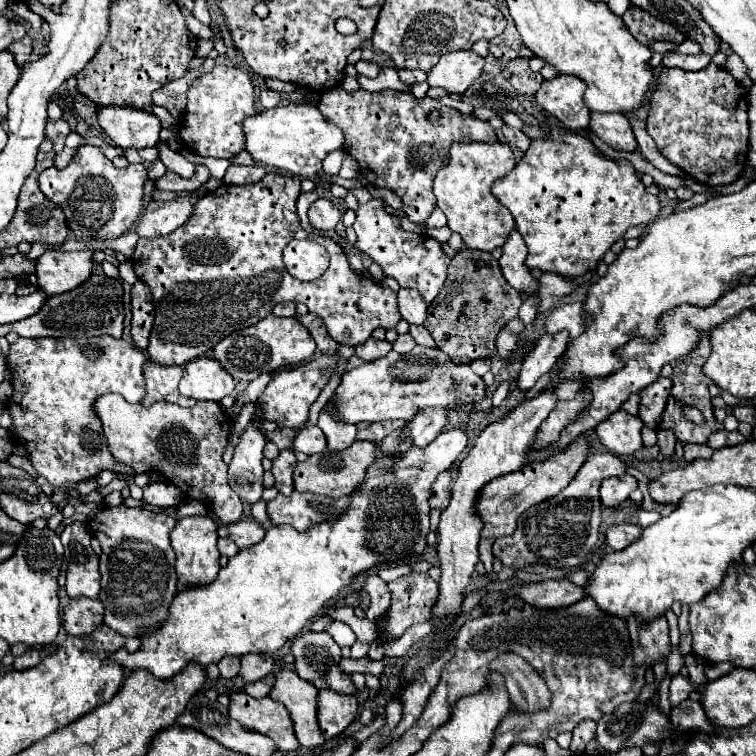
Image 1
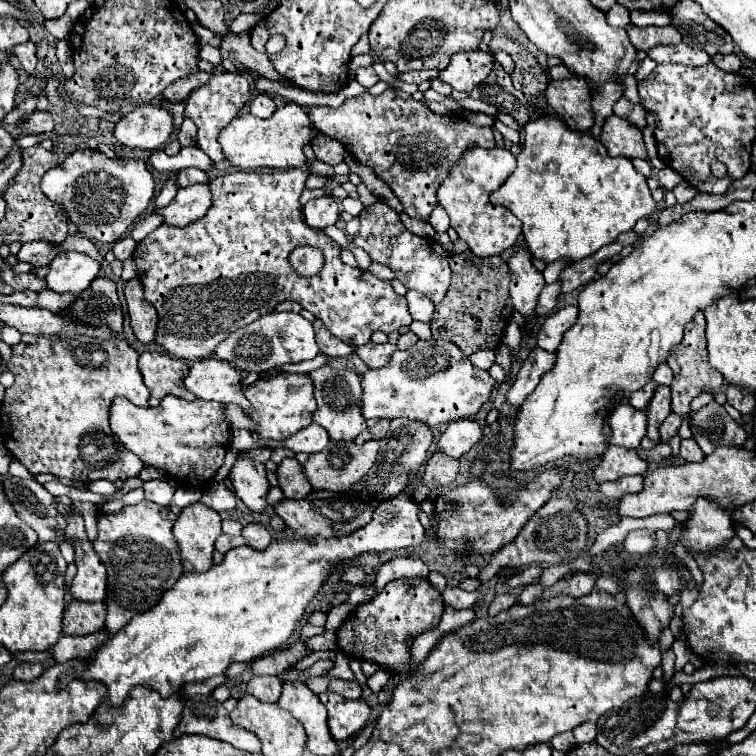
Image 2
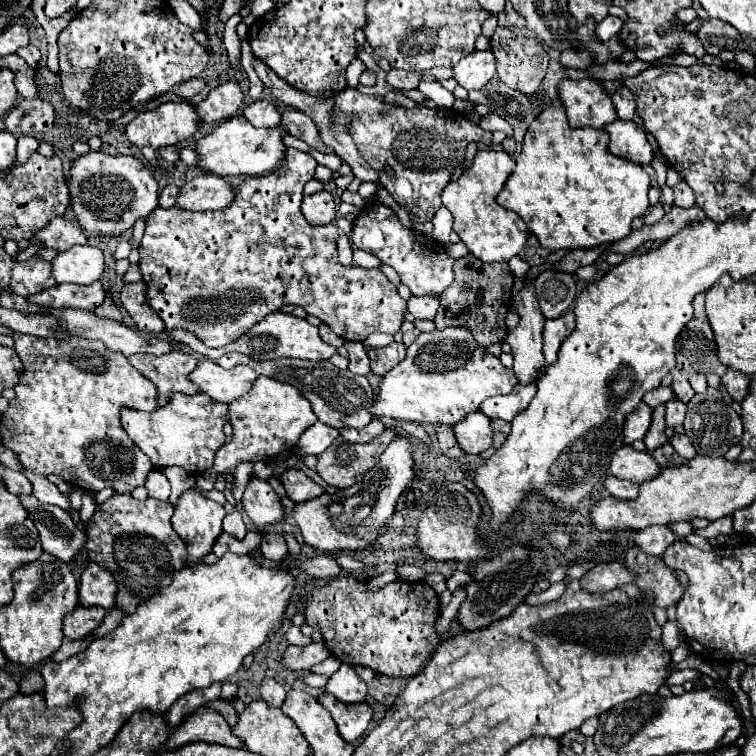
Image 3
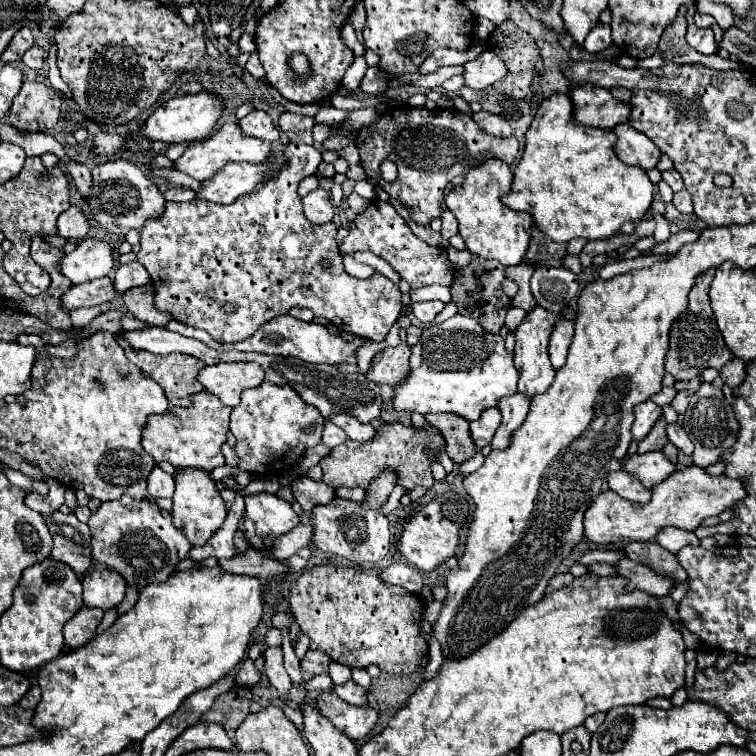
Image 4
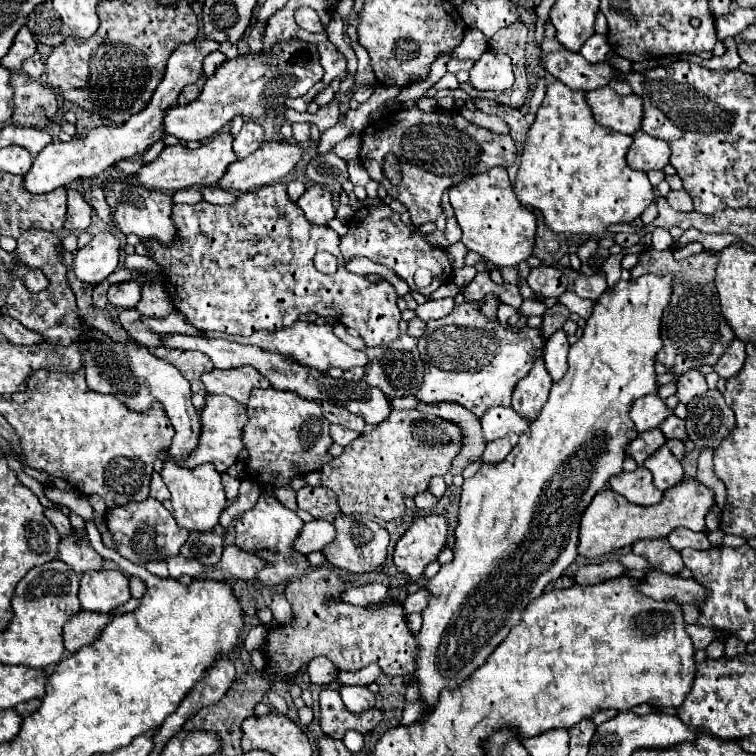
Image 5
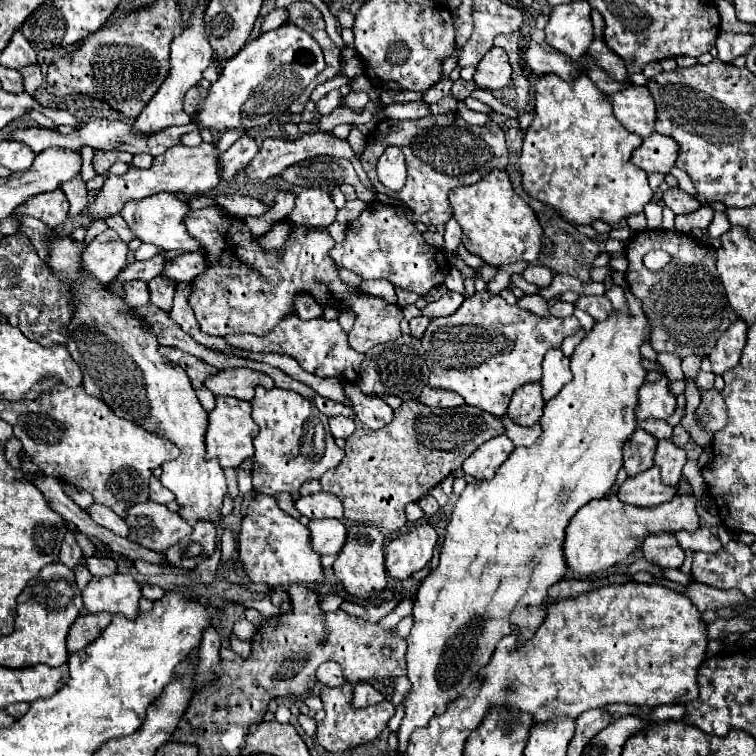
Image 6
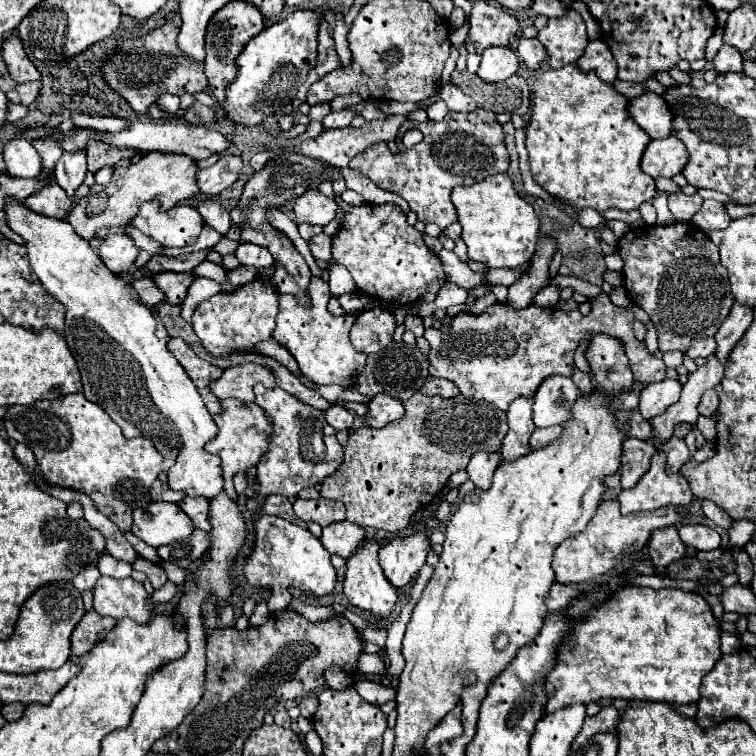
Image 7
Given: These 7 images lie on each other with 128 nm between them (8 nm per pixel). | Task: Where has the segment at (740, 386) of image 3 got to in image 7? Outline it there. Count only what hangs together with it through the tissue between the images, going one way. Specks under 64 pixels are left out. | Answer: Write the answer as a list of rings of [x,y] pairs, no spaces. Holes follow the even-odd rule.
[[[734,302],[728,318],[722,322],[718,334],[714,336],[716,338],[716,344],[718,344],[714,356],[722,364],[728,362],[728,356],[730,356],[732,348],[738,344],[738,340],[744,336],[744,332],[748,330],[750,324],[752,324],[752,308]]]

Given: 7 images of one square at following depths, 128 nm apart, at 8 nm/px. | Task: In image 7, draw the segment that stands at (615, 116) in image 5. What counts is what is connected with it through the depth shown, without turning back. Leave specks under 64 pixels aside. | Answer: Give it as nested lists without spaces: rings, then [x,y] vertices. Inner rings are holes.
[[[644,92],[644,96],[632,98],[628,104],[628,114],[650,138],[670,136],[672,114],[662,96],[654,92]]]

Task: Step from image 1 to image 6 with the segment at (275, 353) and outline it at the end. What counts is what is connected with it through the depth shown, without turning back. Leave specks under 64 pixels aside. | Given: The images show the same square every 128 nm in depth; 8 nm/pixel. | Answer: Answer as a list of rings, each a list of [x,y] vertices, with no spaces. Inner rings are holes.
[[[288,316],[282,320],[268,336],[256,336],[256,334],[232,334],[224,338],[230,346],[248,350],[248,352],[264,352],[264,354],[286,354],[292,356],[306,372],[316,376],[342,376],[348,382],[354,382],[358,376],[358,368],[364,360],[364,354],[356,352],[348,344],[348,336],[340,328],[338,320],[326,322],[322,318],[316,320],[300,320],[298,316]]]

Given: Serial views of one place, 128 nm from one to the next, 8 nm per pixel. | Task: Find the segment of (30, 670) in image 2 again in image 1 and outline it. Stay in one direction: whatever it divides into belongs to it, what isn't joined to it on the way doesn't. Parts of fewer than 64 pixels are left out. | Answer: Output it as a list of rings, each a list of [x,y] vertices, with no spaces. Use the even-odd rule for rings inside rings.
[[[28,648],[22,656],[16,656],[16,660],[14,660],[14,668],[16,670],[24,670],[24,668],[30,668],[30,666],[36,666],[40,662],[40,654],[38,654],[38,650],[34,650],[34,648]]]

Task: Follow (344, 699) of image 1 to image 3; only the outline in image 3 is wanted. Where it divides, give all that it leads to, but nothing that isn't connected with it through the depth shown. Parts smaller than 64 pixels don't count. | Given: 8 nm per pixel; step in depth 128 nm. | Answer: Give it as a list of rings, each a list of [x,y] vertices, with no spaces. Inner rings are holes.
[[[326,692],[318,696],[318,702],[332,714],[338,732],[346,742],[356,742],[366,732],[372,720],[372,708],[366,702],[344,704],[342,700],[336,700]]]

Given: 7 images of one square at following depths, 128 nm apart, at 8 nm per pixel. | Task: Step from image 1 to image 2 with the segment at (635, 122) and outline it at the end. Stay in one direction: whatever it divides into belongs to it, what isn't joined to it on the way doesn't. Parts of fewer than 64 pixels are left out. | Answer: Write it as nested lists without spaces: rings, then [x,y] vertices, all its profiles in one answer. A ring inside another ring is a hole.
[[[622,96],[620,100],[616,100],[614,114],[620,116],[620,118],[624,118],[624,120],[644,120],[644,110],[636,108],[636,104],[632,104],[626,96]]]

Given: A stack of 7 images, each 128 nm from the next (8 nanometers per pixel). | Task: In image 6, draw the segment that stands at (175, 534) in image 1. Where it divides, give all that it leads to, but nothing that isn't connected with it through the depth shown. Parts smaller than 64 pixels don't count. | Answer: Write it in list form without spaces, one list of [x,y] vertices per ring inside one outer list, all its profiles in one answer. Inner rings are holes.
[[[58,234],[48,258],[48,266],[54,274],[72,288],[76,312],[68,326],[70,334],[66,348],[82,368],[84,388],[88,394],[104,400],[120,418],[132,420],[178,444],[180,456],[162,464],[162,486],[176,494],[180,506],[178,514],[188,524],[198,520],[218,522],[226,496],[226,480],[216,460],[204,460],[208,412],[200,406],[186,372],[158,352],[156,336],[138,316],[134,316],[132,308],[128,308],[120,296],[106,292],[98,280],[82,272],[80,254],[84,246],[84,242],[74,242],[70,236]]]

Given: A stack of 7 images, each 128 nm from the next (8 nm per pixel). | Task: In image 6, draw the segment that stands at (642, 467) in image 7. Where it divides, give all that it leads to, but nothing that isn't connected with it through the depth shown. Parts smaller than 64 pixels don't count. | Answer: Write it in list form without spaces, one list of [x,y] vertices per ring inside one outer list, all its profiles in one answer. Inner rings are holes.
[[[638,428],[623,448],[623,468],[626,468],[628,476],[636,476],[648,468],[654,466],[654,450],[656,450],[656,438],[650,436],[650,432],[644,432]]]

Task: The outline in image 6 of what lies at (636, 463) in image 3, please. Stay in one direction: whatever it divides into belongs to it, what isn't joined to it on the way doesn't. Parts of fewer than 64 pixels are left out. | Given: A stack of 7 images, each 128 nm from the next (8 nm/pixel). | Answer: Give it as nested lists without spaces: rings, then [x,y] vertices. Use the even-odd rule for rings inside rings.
[[[658,440],[654,464],[660,468],[660,478],[666,486],[676,488],[682,478],[682,466],[686,464],[686,454],[682,448],[676,448],[672,440]]]

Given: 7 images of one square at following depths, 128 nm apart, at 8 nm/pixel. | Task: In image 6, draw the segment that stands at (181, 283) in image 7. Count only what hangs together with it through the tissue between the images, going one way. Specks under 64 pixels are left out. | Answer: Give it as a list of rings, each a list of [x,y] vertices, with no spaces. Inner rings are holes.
[[[156,276],[154,280],[148,282],[150,302],[154,306],[158,306],[160,310],[164,310],[164,312],[170,312],[170,308],[172,308],[174,290],[176,290],[176,284],[172,280],[168,280],[168,278],[162,278],[162,276]]]

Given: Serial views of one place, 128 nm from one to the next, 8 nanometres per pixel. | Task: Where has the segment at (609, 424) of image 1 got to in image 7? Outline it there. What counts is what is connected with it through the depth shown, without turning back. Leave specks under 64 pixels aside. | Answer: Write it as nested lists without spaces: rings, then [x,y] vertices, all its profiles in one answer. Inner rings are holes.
[[[666,378],[664,382],[652,382],[648,384],[642,394],[640,394],[640,404],[638,410],[646,420],[652,420],[660,416],[670,404],[678,402],[680,398],[680,382]]]

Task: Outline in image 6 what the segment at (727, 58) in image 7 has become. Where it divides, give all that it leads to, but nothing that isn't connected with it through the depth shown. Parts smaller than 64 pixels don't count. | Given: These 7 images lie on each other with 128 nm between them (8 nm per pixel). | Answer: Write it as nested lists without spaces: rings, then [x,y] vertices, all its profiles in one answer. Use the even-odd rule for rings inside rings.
[[[720,32],[716,48],[718,48],[718,58],[722,62],[730,62],[736,56],[746,56],[750,48],[754,46],[754,36],[752,34],[732,34],[732,32]]]

